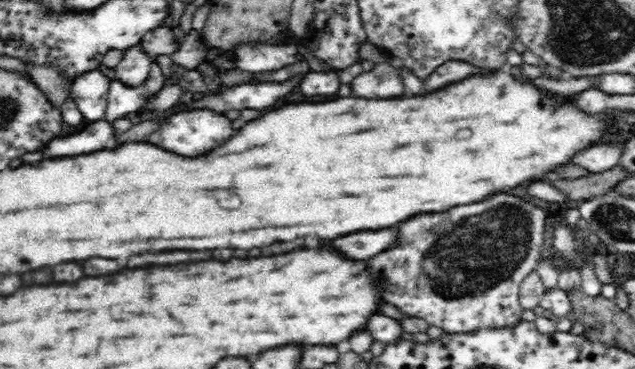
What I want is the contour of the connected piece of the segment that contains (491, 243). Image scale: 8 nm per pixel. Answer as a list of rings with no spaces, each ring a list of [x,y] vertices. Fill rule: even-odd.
[[[496,193],[495,197],[489,197],[485,201],[479,203],[471,203],[471,205],[459,205],[455,209],[449,209],[445,213],[431,213],[431,215],[419,215],[415,219],[409,219],[407,223],[401,225],[401,243],[391,251],[385,251],[383,255],[375,255],[371,259],[371,269],[373,273],[385,273],[387,275],[387,283],[389,283],[389,295],[387,301],[391,305],[397,305],[399,309],[411,313],[411,317],[418,317],[429,322],[435,327],[440,327],[446,333],[475,333],[479,329],[509,329],[514,328],[515,325],[521,323],[521,316],[523,315],[523,308],[519,304],[518,291],[522,281],[530,273],[536,271],[538,261],[543,255],[543,246],[545,241],[545,234],[543,228],[546,228],[546,214],[543,209],[532,205],[519,197],[513,195],[505,195],[505,193]]]

